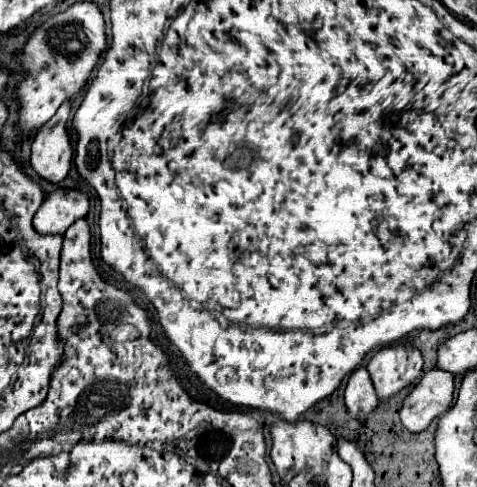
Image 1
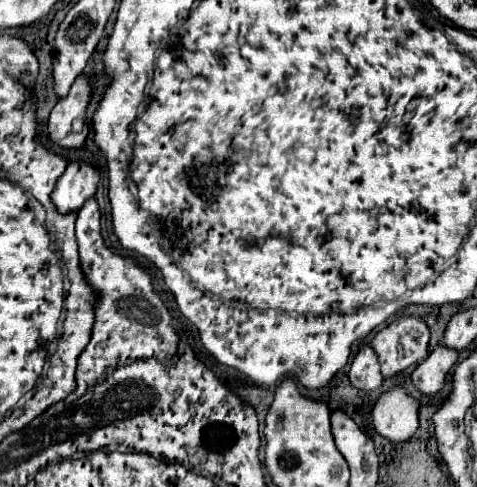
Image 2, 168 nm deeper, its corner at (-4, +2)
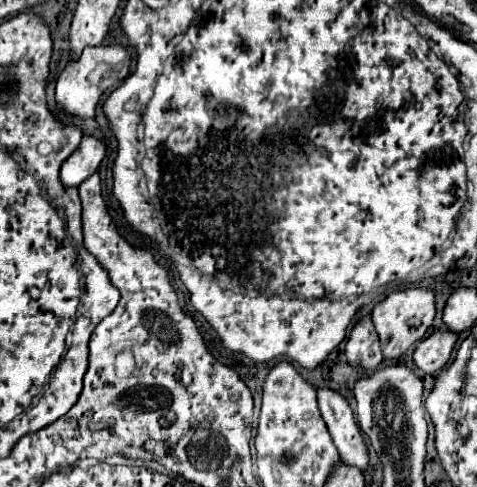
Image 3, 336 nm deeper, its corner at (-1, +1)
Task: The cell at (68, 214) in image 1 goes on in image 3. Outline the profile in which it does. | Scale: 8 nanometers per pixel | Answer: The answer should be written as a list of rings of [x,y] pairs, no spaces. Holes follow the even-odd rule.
[[[83,137],[77,151],[61,167],[61,183],[65,187],[79,187],[87,177],[97,173],[105,157],[103,141],[95,137]]]

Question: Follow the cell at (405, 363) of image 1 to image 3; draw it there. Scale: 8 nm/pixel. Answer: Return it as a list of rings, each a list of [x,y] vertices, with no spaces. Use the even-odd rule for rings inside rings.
[[[403,289],[393,291],[387,299],[383,299],[379,305],[375,305],[375,311],[371,315],[375,331],[379,335],[381,351],[387,361],[397,361],[411,349],[415,343],[419,343],[427,329],[431,327],[435,317],[435,297],[429,289]]]

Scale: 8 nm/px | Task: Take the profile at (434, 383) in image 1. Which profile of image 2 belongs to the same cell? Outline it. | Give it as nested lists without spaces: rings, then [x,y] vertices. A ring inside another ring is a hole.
[[[438,344],[412,372],[414,386],[426,396],[434,396],[444,386],[444,380],[456,360],[458,352],[454,348]]]

